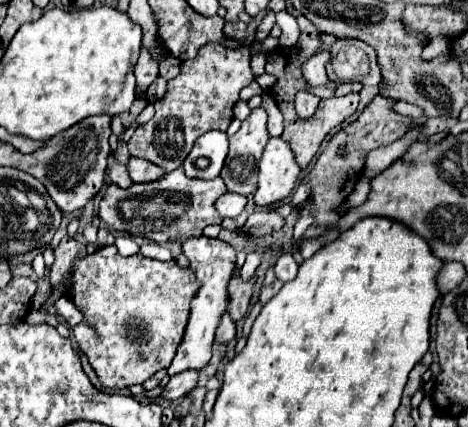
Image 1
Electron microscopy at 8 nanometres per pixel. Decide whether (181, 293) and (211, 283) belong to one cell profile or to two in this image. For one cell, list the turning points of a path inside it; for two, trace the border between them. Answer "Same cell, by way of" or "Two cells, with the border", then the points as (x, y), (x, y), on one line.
Two cells, with the border (168, 369), (184, 338), (190, 318), (192, 299), (201, 287), (200, 280), (192, 271), (192, 268), (190, 268)

